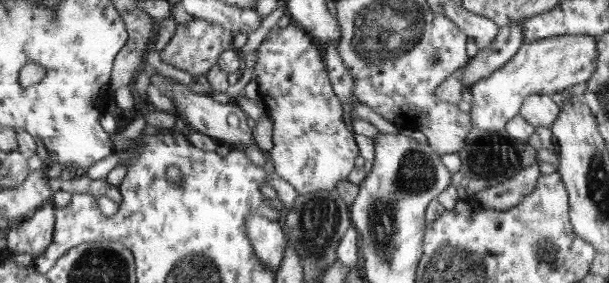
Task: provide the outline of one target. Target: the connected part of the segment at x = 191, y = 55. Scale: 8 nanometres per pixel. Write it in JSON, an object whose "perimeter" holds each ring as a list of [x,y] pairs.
{"perimeter":[[[192,19],[188,27],[183,29],[183,25],[178,23],[175,27],[175,34],[169,43],[160,53],[160,59],[164,64],[173,66],[193,77],[207,75],[214,66],[218,66],[217,59],[223,51],[234,50],[233,33],[225,29],[223,24],[212,22],[211,20]]]}

